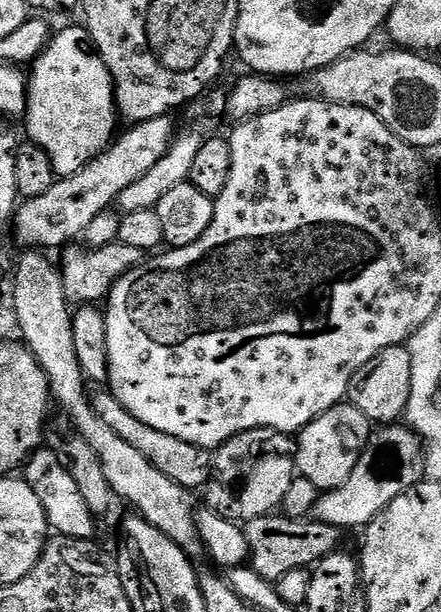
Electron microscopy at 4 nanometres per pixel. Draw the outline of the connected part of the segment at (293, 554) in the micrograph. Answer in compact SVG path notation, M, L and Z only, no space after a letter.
M267 516L245 523L250 549L249 565L259 576L269 582L278 583L280 576L301 566L310 568L339 549L343 531L313 517L289 518L287 516Z

